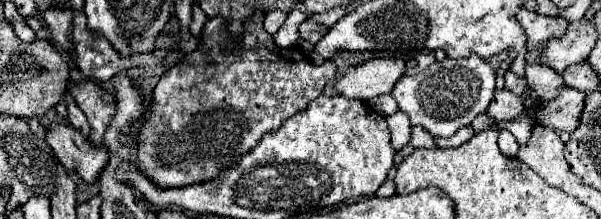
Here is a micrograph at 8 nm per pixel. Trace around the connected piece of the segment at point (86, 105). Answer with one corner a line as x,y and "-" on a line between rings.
91,80
71,84
71,86
67,86
67,90
91,124
93,132
89,134
89,140
95,146
101,146
103,144
103,132
105,132
107,124
111,122
111,116
115,110
113,96

